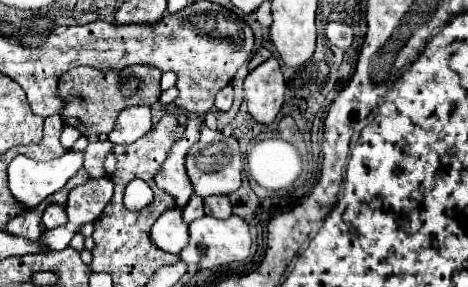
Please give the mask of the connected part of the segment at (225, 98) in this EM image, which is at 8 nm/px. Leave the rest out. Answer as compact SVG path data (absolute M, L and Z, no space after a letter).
M228 84L226 88L222 88L222 90L216 94L214 106L216 106L218 110L230 110L232 100L234 100L234 90L232 90L232 84Z

